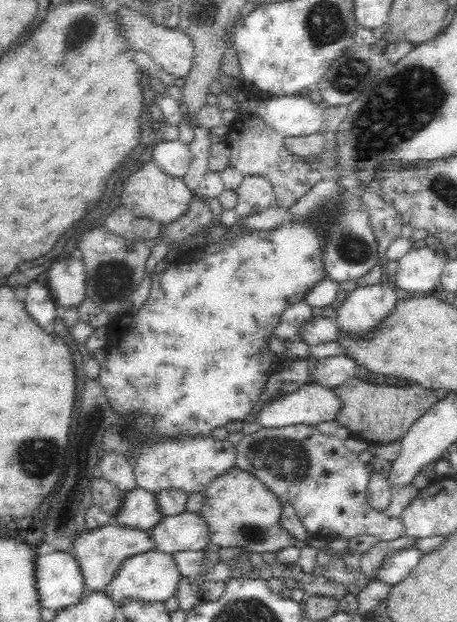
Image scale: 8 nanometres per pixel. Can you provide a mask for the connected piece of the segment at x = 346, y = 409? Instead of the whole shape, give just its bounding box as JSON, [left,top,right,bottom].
[332,376,439,445]

